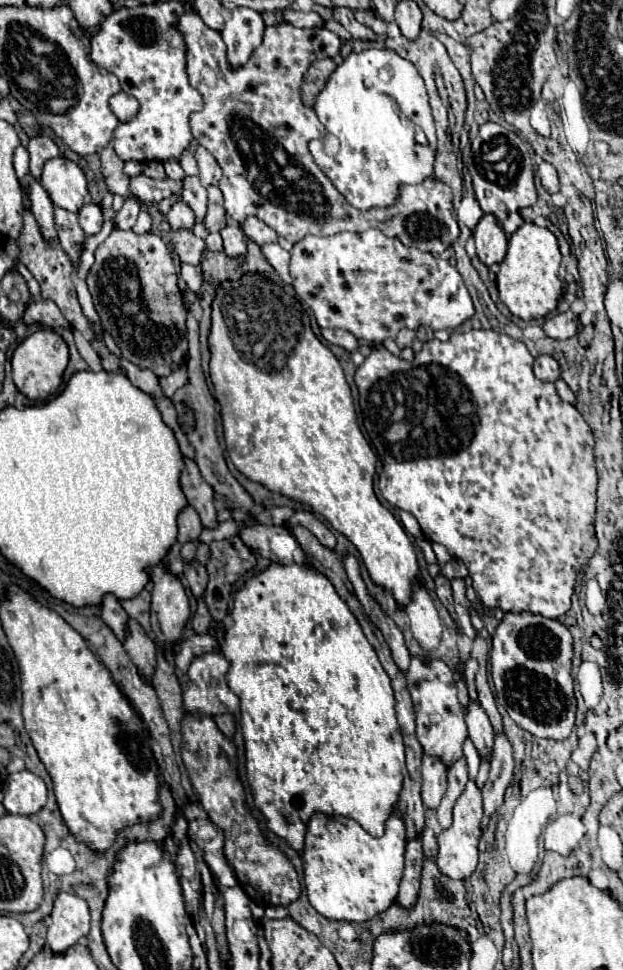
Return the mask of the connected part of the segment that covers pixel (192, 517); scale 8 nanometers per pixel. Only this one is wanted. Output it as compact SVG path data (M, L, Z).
M186 505L180 513L178 513L178 541L186 543L190 539L198 539L202 531L202 523L200 523L200 515L196 513L196 509L192 509L190 505Z

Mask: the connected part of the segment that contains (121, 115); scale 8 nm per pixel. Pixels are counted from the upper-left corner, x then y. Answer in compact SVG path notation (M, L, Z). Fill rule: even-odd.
M116 93L110 97L110 108L116 117L118 117L119 122L126 122L130 117L134 117L140 109L138 101L130 95L130 93Z

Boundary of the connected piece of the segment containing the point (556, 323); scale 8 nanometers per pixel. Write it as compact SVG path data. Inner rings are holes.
M572 311L558 313L542 323L542 331L550 339L570 339L576 335L576 323L578 317Z

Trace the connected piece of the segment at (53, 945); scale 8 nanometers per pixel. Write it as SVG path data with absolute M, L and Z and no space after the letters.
M58 893L50 917L52 925L48 927L48 945L54 953L64 953L90 931L88 903L74 893Z

